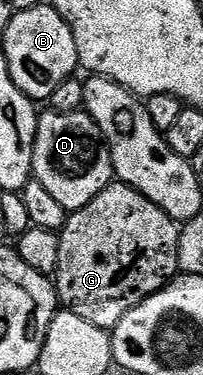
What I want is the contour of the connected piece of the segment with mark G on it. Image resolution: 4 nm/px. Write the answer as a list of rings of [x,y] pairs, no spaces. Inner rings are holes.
[[[112,183],[106,185],[94,199],[85,207],[74,210],[70,214],[71,217],[64,223],[63,229],[59,233],[59,258],[57,259],[57,267],[53,274],[53,284],[55,291],[59,295],[60,306],[66,312],[73,315],[81,315],[81,319],[93,323],[97,327],[105,330],[112,330],[117,323],[121,323],[121,319],[133,307],[137,307],[149,295],[153,295],[157,290],[164,289],[173,278],[180,272],[179,268],[179,230],[180,226],[165,211],[161,211],[161,207],[157,207],[149,199],[145,199],[145,195],[141,195],[133,187],[122,183]]]

